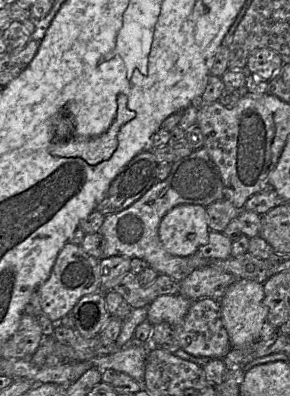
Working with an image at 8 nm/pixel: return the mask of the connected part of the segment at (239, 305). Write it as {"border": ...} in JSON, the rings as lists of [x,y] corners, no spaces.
{"border":[[[238,279],[228,287],[219,302],[231,348],[242,349],[260,340],[268,315],[262,283]]]}

